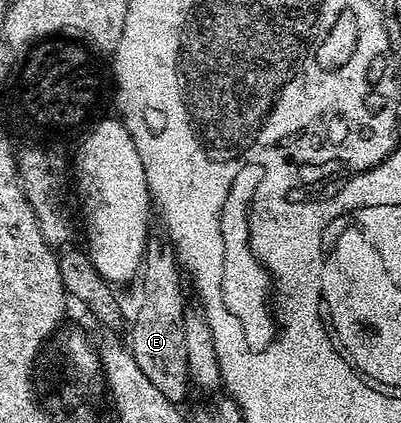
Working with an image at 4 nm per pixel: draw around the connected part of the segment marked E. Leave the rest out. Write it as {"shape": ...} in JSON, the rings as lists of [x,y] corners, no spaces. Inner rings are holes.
{"shape":[[[153,235],[144,254],[142,280],[144,276],[144,297],[132,324],[130,347],[134,362],[142,369],[142,374],[165,398],[183,402],[190,393],[188,367],[186,366],[186,334],[182,334],[184,321],[184,284],[182,269],[176,258],[176,249],[163,235]],[[180,276],[181,280],[180,281]],[[184,283],[184,284],[183,284]]]}

